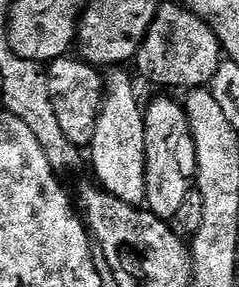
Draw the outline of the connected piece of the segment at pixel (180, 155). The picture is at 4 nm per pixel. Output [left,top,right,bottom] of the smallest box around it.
[143,97,195,223]

